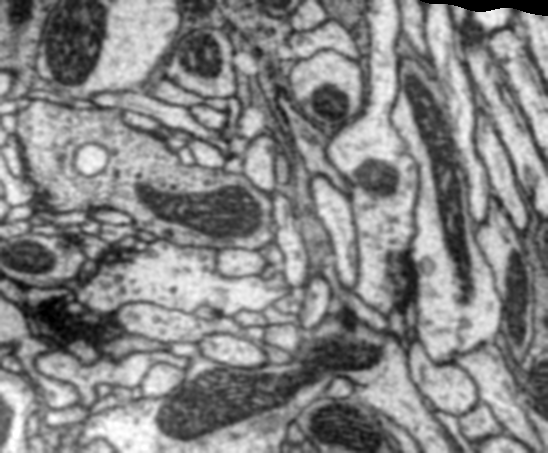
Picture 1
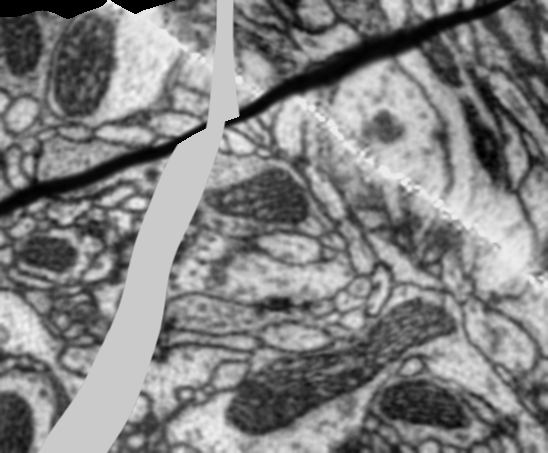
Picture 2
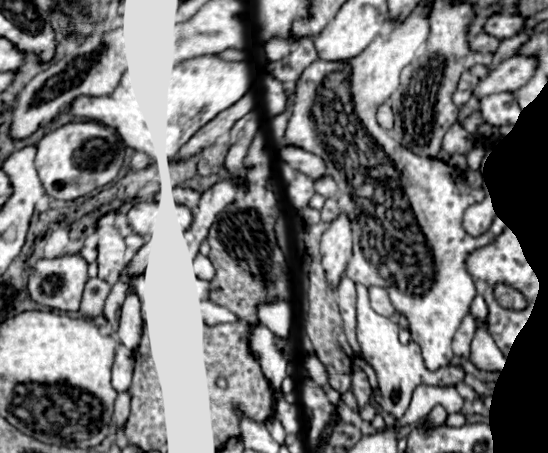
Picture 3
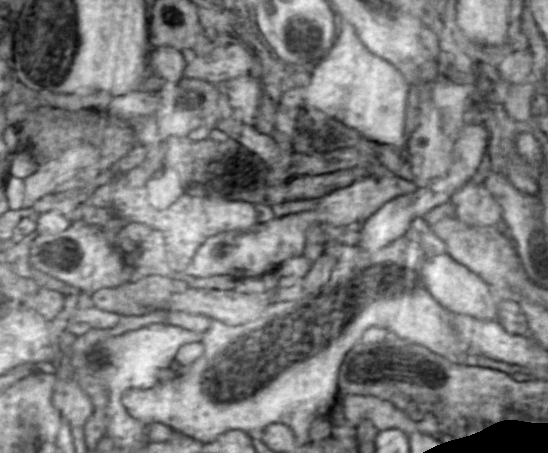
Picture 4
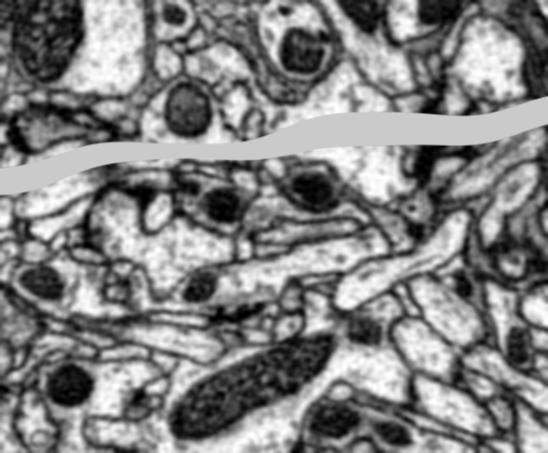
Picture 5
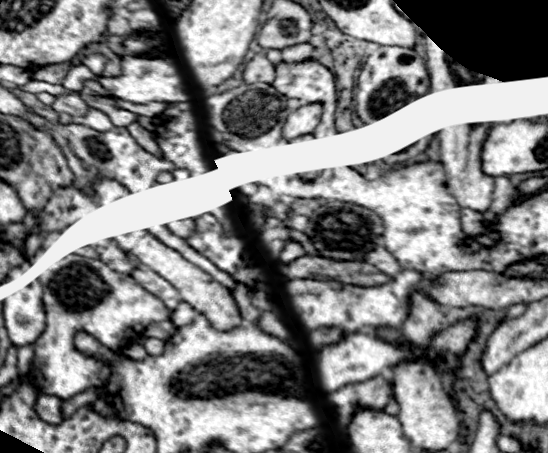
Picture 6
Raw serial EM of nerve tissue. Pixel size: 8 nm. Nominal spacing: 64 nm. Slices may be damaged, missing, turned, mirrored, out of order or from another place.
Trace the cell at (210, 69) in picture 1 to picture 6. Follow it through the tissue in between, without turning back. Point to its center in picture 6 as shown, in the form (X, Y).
(288, 26)

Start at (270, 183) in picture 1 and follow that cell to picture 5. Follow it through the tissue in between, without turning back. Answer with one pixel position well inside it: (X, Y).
(236, 107)

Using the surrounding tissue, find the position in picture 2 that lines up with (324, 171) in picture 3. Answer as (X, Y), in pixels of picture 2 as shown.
(364, 318)

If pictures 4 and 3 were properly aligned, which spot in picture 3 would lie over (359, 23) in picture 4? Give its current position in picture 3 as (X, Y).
(84, 98)

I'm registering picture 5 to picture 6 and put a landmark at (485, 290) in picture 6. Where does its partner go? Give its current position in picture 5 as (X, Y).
(451, 194)

